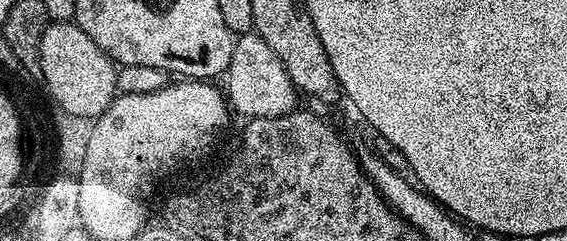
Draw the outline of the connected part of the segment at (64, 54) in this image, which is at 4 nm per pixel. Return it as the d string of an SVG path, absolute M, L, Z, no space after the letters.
M76 21L50 22L43 32L39 52L41 74L49 79L50 94L63 106L66 115L95 120L118 97L117 66L105 55L103 48L77 26Z

